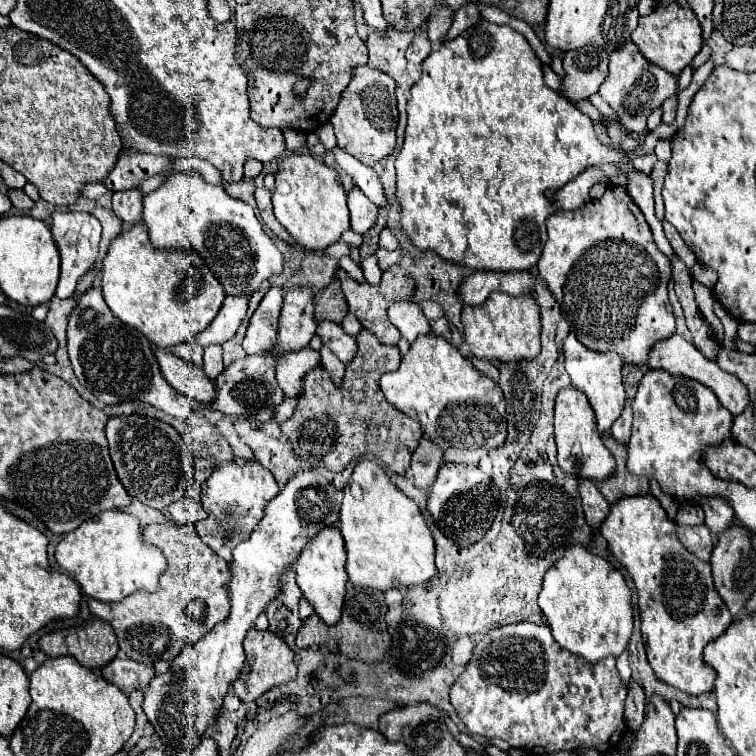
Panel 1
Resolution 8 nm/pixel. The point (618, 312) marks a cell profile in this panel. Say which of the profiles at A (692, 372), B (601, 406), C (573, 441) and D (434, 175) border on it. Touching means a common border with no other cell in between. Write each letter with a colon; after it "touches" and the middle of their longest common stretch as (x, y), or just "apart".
A: touches (654, 345)
B: touches (595, 350)
C: apart
D: touches (647, 223)

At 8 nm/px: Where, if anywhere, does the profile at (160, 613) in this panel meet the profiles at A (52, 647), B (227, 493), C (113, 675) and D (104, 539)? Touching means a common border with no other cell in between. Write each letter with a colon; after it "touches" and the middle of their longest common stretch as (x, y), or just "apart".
A: touches (112, 628)
B: touches (209, 546)
C: touches (128, 656)
D: touches (140, 589)

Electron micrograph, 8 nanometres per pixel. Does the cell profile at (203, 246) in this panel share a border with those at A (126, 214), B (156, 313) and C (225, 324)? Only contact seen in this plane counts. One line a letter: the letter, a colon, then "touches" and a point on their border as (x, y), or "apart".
A: touches (142, 209)
B: touches (208, 268)
C: touches (238, 295)

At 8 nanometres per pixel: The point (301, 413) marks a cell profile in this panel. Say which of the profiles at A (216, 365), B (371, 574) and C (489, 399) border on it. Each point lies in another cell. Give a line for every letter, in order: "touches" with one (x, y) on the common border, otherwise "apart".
A: apart
B: touches (372, 458)
C: touches (395, 406)

